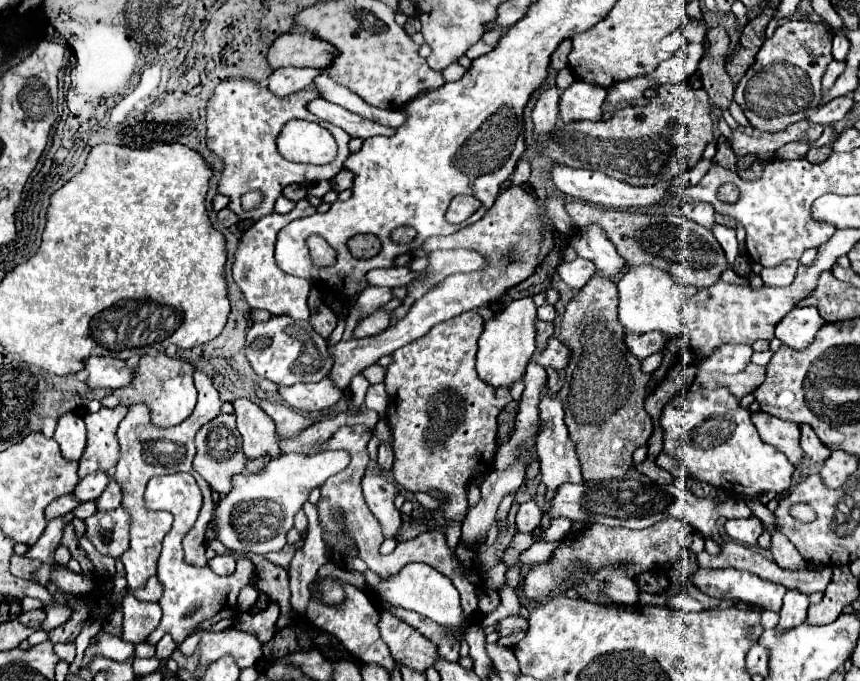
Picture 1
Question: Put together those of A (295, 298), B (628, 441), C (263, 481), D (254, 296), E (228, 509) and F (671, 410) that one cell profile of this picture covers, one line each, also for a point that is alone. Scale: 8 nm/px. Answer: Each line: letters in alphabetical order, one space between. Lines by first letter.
A D
B
C E
F

